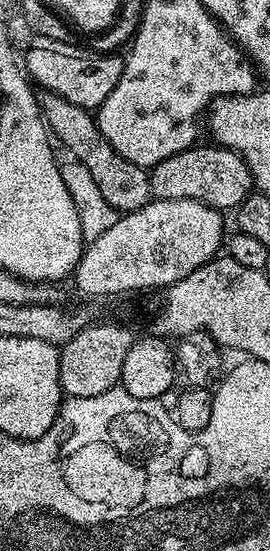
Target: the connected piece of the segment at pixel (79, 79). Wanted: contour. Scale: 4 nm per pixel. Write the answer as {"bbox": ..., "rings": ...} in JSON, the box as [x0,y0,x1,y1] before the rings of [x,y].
{"bbox":[21,46,124,110],"rings":[[[31,46],[26,49],[27,57],[22,57],[21,64],[25,69],[26,75],[29,77],[32,85],[38,86],[45,92],[56,92],[61,98],[65,98],[65,102],[73,102],[73,106],[81,106],[88,110],[97,110],[105,102],[105,98],[109,98],[109,94],[113,94],[113,86],[117,86],[117,78],[121,78],[121,70],[123,69],[124,57],[122,55],[114,56],[111,52],[69,52],[73,50],[64,50],[59,46],[43,46],[47,48],[37,48],[38,46]]]}

